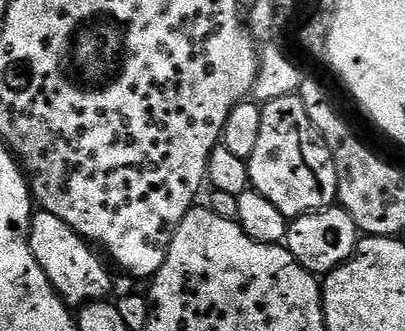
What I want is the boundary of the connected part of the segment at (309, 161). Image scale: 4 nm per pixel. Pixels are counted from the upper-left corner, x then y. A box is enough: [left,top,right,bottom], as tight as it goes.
[247,94,337,220]

